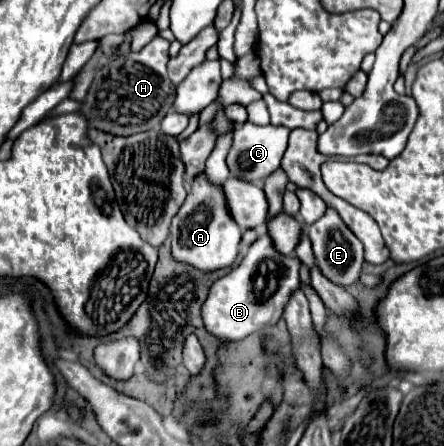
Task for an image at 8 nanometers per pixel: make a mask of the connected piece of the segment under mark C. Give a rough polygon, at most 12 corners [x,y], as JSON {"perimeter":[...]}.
{"perimeter":[[242,123],[226,157],[238,179],[262,183],[280,167],[286,127]]}

